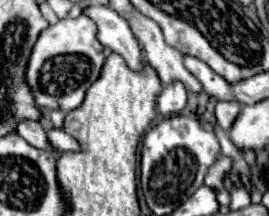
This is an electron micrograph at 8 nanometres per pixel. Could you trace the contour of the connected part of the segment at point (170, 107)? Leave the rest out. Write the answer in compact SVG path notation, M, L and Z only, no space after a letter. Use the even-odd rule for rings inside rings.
M172 82L164 86L162 94L158 96L158 112L164 116L178 114L186 106L186 88L182 82Z

